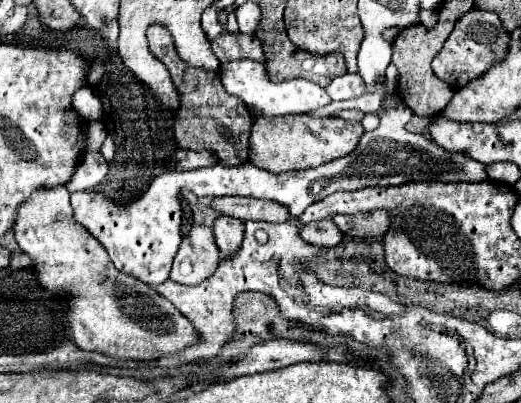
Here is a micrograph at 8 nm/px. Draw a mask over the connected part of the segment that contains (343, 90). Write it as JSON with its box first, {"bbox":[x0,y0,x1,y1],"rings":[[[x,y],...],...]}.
{"bbox":[326,73,366,101],"rings":[[[346,73],[336,77],[328,87],[326,87],[328,95],[332,97],[332,101],[340,101],[340,99],[352,99],[352,97],[360,97],[366,93],[366,83],[362,81],[360,73]]]}

